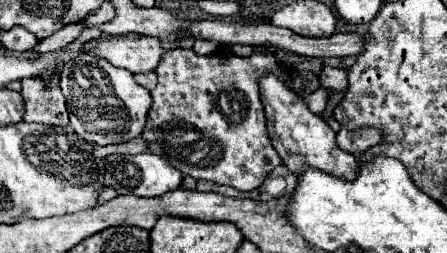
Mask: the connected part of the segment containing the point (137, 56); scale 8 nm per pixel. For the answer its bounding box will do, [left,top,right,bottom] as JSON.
[83,33,165,73]

